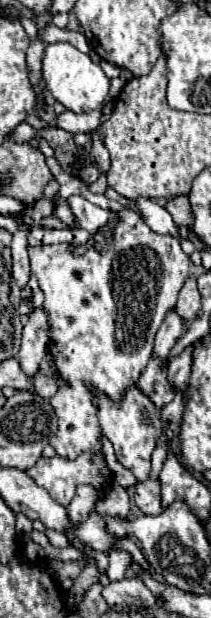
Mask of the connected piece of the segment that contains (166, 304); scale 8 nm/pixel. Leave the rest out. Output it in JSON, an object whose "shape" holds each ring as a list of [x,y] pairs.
{"shape":[[[131,207],[117,211],[117,219],[109,219],[105,229],[111,233],[109,249],[105,251],[89,247],[85,253],[75,255],[73,243],[27,247],[31,271],[45,295],[43,311],[49,317],[49,355],[57,367],[57,375],[65,381],[65,385],[59,387],[51,399],[47,399],[59,423],[57,433],[49,439],[49,443],[63,459],[77,459],[77,455],[85,451],[101,453],[101,427],[91,387],[119,403],[125,397],[125,391],[137,385],[141,371],[145,371],[145,363],[151,359],[155,333],[165,315],[175,307],[177,295],[191,273],[191,261],[183,253],[179,241],[153,233]]]}

